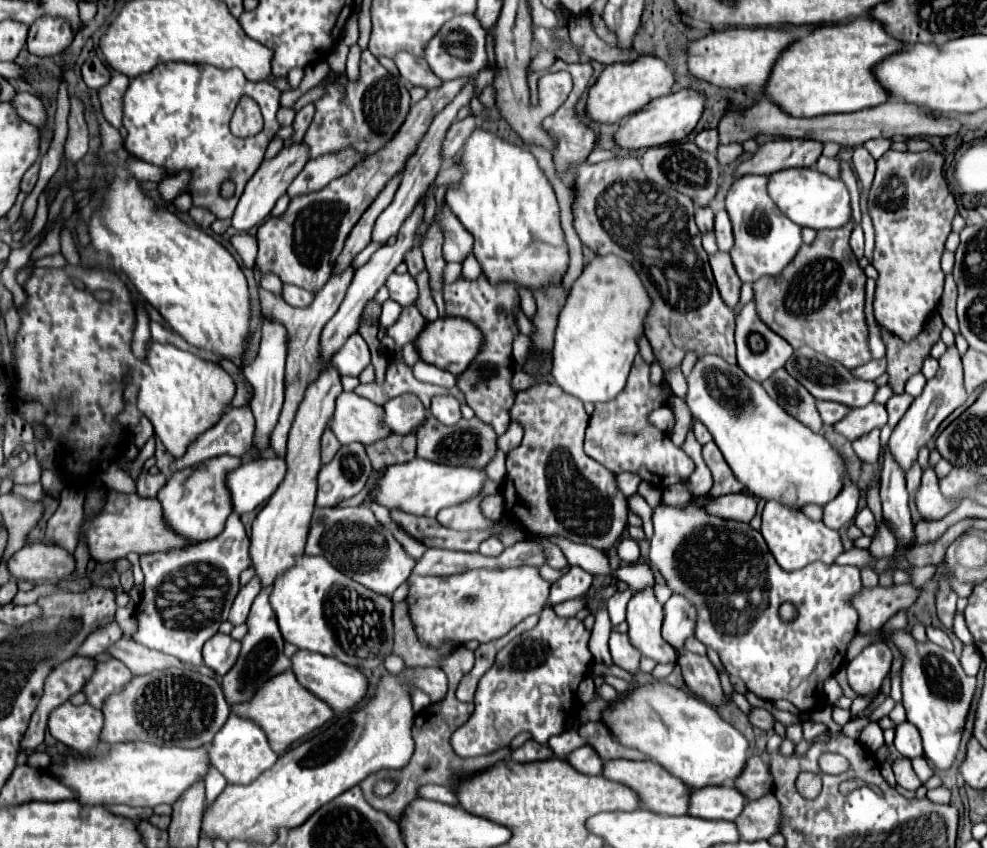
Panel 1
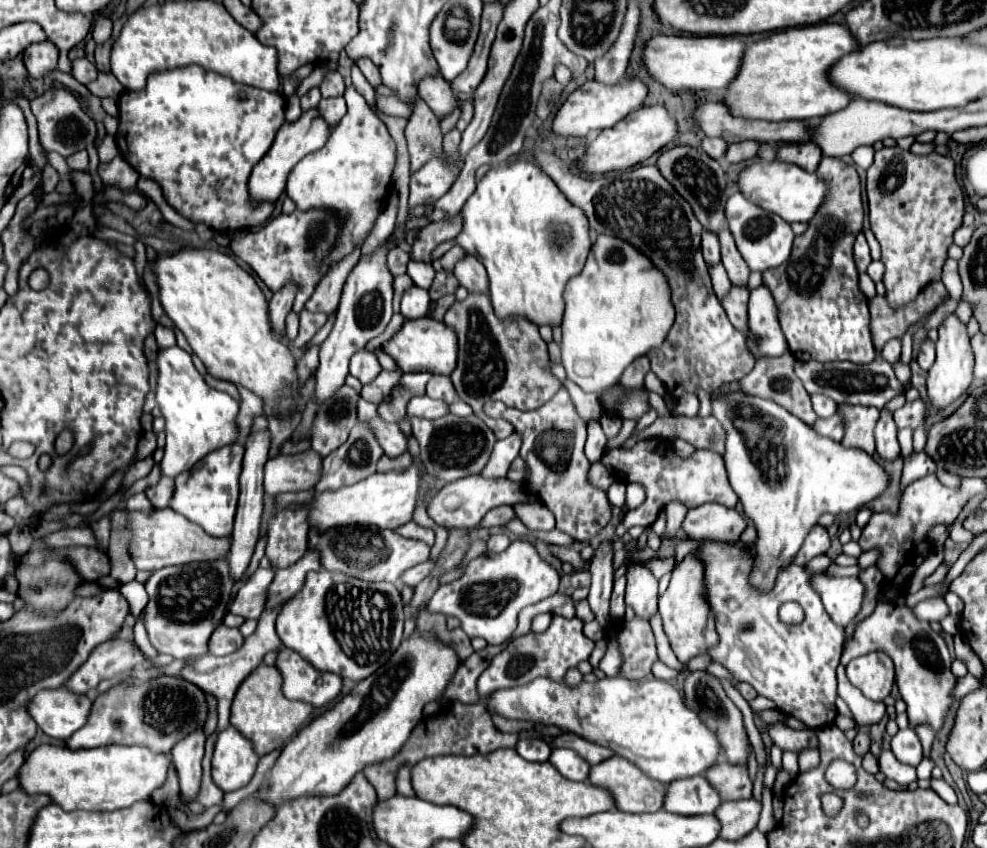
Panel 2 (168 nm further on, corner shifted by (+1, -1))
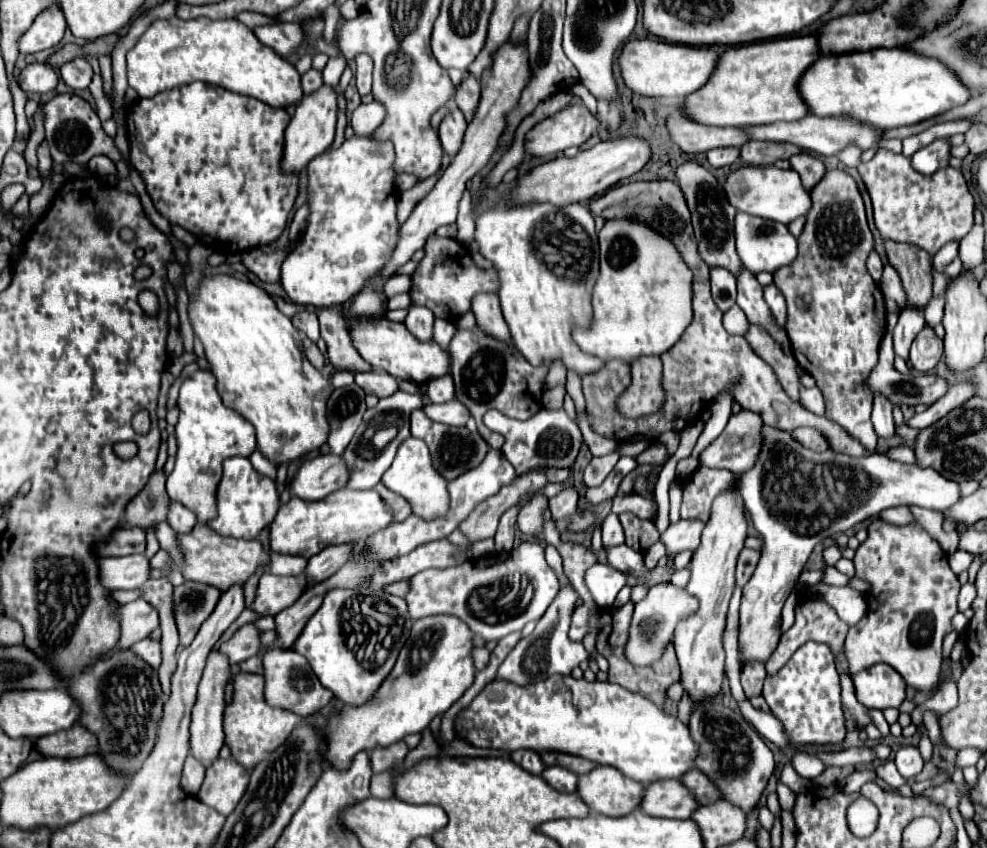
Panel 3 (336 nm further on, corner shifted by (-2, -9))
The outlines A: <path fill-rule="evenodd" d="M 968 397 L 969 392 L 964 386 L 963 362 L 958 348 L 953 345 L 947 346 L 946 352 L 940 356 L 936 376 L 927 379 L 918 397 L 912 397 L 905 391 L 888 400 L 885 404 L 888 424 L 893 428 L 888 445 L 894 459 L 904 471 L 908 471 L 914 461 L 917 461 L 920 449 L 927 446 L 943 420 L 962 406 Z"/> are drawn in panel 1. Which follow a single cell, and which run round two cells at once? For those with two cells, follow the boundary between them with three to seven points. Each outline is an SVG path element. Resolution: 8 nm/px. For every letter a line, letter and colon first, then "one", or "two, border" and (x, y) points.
A: two, border (915, 397), (904, 413), (893, 429)

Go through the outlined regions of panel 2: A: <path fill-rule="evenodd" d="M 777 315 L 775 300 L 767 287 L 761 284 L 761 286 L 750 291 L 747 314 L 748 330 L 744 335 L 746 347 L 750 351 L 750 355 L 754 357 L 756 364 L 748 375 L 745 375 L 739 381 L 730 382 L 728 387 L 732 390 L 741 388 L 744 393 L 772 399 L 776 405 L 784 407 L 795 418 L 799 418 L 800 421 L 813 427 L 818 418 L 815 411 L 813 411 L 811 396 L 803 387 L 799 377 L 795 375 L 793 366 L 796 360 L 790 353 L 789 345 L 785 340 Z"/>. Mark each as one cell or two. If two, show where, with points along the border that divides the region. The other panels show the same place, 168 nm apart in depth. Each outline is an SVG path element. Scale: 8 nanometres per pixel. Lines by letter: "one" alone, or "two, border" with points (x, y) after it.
A: two, border (789, 352), (785, 352), (780, 356), (760, 358), (756, 362)

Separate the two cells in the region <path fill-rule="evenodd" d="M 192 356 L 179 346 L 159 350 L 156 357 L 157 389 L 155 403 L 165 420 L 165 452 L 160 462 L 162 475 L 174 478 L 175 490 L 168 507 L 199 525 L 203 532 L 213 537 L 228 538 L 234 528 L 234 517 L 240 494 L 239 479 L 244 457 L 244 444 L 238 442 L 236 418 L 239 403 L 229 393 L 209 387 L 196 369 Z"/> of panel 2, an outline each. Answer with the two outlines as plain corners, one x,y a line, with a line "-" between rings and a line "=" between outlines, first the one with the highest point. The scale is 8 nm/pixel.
179,346
159,350
156,357
157,389
155,403
165,420
165,452
160,462
162,475
175,478
193,468
210,451
236,442
239,403
229,393
209,387
196,369
192,356
=
238,441
210,451
193,468
182,471
174,478
175,490
168,507
199,525
203,532
213,537
228,538
234,528
243,457
244,444

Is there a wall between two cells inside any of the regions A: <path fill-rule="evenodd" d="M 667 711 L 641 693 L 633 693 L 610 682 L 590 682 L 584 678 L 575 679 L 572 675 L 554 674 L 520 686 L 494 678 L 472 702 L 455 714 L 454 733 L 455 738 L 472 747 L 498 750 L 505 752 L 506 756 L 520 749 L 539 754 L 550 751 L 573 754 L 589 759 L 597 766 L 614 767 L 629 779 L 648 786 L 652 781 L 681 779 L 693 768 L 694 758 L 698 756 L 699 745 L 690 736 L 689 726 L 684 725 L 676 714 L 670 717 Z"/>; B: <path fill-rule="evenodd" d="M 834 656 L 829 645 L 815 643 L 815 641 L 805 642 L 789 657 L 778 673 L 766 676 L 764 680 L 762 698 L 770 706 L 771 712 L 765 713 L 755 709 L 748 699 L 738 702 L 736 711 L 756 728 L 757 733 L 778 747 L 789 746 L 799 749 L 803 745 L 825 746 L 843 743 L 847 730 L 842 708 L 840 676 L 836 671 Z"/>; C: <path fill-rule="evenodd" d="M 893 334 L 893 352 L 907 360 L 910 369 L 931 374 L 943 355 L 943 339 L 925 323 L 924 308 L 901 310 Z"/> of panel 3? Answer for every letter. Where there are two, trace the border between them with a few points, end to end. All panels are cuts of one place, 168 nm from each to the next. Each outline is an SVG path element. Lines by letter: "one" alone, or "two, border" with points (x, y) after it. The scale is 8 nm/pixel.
A: one
B: two, border (770, 712), (782, 725), (789, 745)
C: two, border (925, 326), (913, 339), (908, 352), (908, 359)

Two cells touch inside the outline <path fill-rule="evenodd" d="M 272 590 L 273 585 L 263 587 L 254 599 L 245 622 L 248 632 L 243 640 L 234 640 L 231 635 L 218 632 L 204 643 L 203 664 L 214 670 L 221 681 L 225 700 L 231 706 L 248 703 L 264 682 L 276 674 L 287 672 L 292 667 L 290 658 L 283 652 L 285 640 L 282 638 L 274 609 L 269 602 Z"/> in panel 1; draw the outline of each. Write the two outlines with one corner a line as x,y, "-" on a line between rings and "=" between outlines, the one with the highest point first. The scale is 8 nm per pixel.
273,585
263,587
252,604
246,625
248,632
244,639
241,640
242,648
236,664
230,669
223,678
220,679
221,687
225,700
229,705
248,703
255,692
259,691
260,686
271,679
276,674
287,672
292,667
290,658
287,658
283,652
285,640
282,638
277,618
272,605
270,605
269,597
273,590
=
216,633
203,646
203,664
214,670
219,680
224,677
238,661
242,643
231,635

